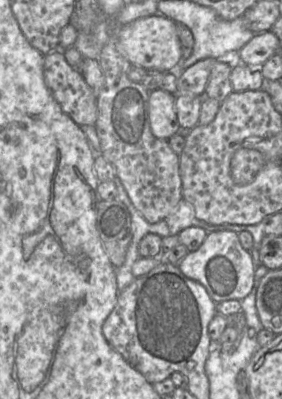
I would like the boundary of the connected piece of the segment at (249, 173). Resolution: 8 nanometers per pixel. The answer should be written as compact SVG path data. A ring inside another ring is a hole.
M241 148L231 159L231 177L237 185L247 185L255 180L266 165L264 155L255 149Z

